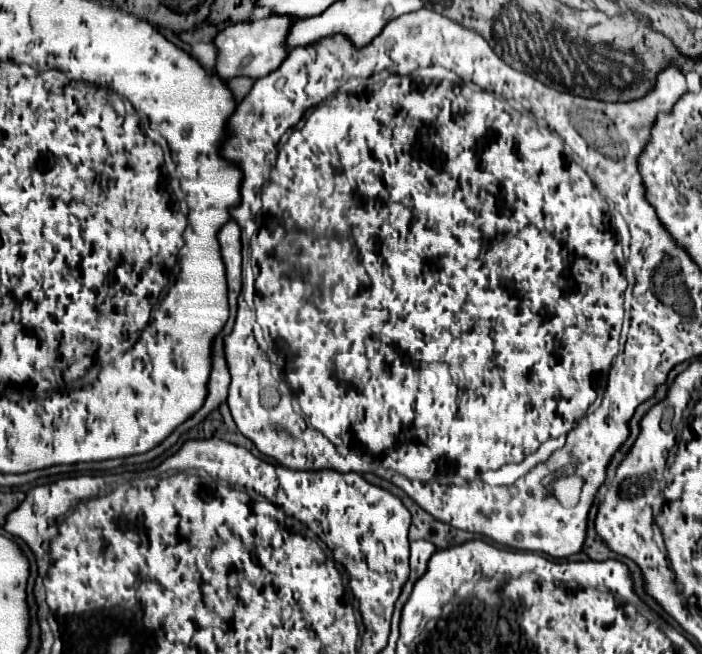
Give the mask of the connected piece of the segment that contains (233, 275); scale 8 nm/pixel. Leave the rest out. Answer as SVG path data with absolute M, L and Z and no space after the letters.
M229 220L217 234L221 256L227 268L229 284L229 306L237 306L237 296L241 292L241 230L235 220Z

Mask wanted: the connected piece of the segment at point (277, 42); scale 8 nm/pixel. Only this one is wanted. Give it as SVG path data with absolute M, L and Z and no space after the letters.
M267 16L263 20L255 22L241 22L223 28L213 44L217 48L217 64L215 64L215 74L223 80L231 80L237 76L247 76L247 78L263 78L271 70L277 70L277 66L283 62L287 56L287 50L283 50L283 34L287 34L287 26L291 26L289 16Z

